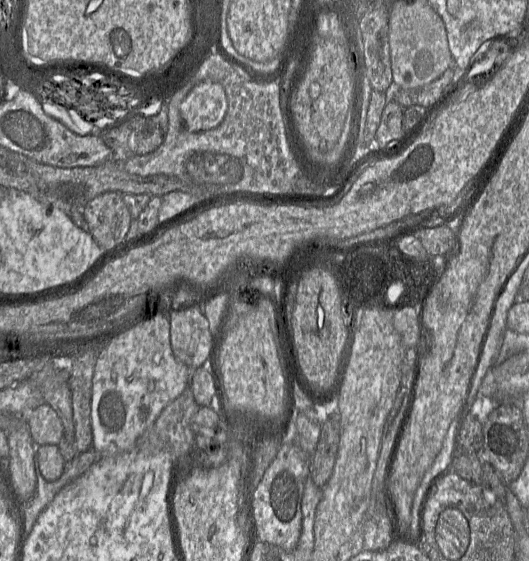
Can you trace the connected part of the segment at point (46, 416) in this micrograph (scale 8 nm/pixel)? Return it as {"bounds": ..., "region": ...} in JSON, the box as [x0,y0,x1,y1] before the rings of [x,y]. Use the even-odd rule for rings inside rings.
{"bounds":[27,402,64,445],"region":[[[46,402],[27,415],[30,436],[36,445],[58,445],[64,426],[58,413]]]}

